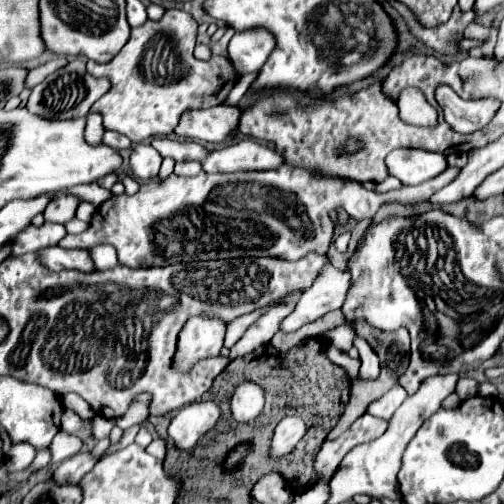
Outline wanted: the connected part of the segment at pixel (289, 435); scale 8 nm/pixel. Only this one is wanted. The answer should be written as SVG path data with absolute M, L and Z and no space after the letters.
M283 418L277 428L275 434L271 438L271 450L269 456L271 458L283 458L287 454L291 454L295 450L295 446L299 444L299 440L305 436L305 422L301 418Z

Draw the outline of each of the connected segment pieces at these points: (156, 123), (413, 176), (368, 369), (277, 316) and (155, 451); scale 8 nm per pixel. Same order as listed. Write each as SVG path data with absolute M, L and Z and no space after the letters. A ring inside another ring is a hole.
M169 8L159 22L148 19L143 26L131 30L135 32L135 40L129 40L107 64L97 64L93 60L87 62L89 74L107 76L111 80L111 90L107 96L91 108L91 112L103 116L105 130L115 130L139 144L153 136L171 134L185 110L209 108L225 102L225 98L217 98L217 102L213 100L223 84L229 82L233 86L239 74L227 56L213 56L207 62L193 58L198 26L191 14ZM171 32L173 36L169 36Z
M401 148L401 150L393 150L385 158L385 166L389 170L389 176L395 176L401 180L403 186L409 186L435 178L445 170L447 164L445 164L445 156L439 152Z
M356 337L353 345L359 350L361 360L359 378L363 378L363 380L377 378L379 376L379 358L373 354L373 350L369 350L369 346L367 346L367 342L363 338Z
M297 300L293 302L283 302L279 306L269 308L257 322L253 322L253 326L249 326L249 330L241 336L241 340L229 348L229 362L241 356L247 356L251 352L255 352L259 346L265 346L271 342L271 338L279 332L283 318L287 318L297 306Z
M155 436L153 442L147 446L147 452L151 456L155 456L159 462L163 462L163 458L165 458L165 442L159 436Z

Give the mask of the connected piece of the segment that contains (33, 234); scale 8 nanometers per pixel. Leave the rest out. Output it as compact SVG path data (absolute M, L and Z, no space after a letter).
M45 222L43 226L27 226L23 232L19 232L19 236L13 242L13 254L21 256L27 252L35 252L47 246L57 246L61 242L61 238L65 238L67 230L63 224L51 224Z

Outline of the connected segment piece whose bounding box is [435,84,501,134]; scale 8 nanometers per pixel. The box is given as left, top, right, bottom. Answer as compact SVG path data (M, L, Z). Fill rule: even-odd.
M439 84L435 90L435 100L445 112L445 120L451 122L456 132L467 134L473 128L483 128L497 114L501 102L488 97L478 100L461 100L449 86Z

